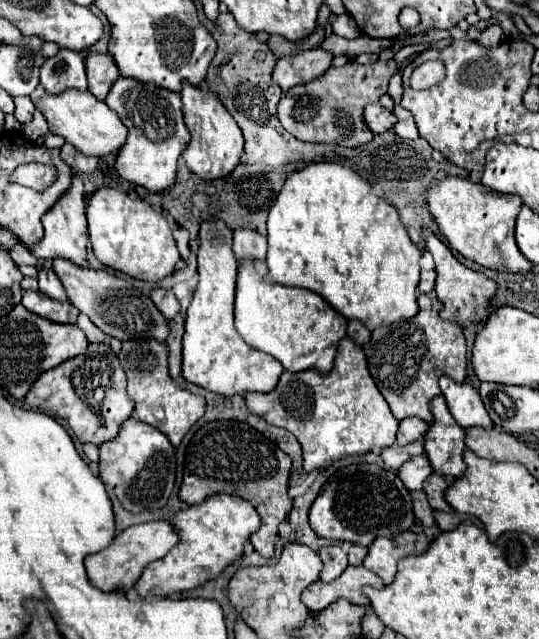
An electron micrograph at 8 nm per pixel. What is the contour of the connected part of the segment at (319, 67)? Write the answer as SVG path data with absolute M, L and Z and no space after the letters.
M323 48L305 50L287 58L279 58L273 70L273 80L283 88L283 92L287 92L295 84L319 78L331 66L331 60L333 54Z

